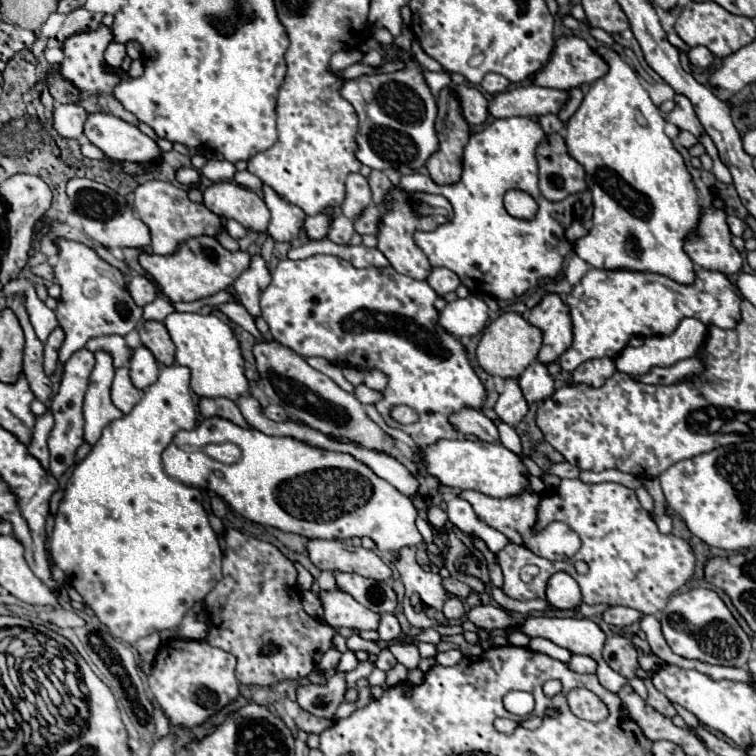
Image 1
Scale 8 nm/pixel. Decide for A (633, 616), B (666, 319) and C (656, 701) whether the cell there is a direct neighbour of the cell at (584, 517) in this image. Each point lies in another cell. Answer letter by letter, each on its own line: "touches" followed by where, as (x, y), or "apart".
A: touches (627, 606)
B: apart
C: apart

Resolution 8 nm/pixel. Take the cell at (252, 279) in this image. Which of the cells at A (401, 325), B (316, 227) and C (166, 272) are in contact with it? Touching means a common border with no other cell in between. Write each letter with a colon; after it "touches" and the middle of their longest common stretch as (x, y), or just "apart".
A: touches (261, 294)
B: apart
C: touches (242, 272)

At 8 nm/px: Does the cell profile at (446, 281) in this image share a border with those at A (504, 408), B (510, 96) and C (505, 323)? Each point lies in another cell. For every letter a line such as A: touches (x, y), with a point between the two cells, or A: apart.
A: apart
B: apart
C: apart

